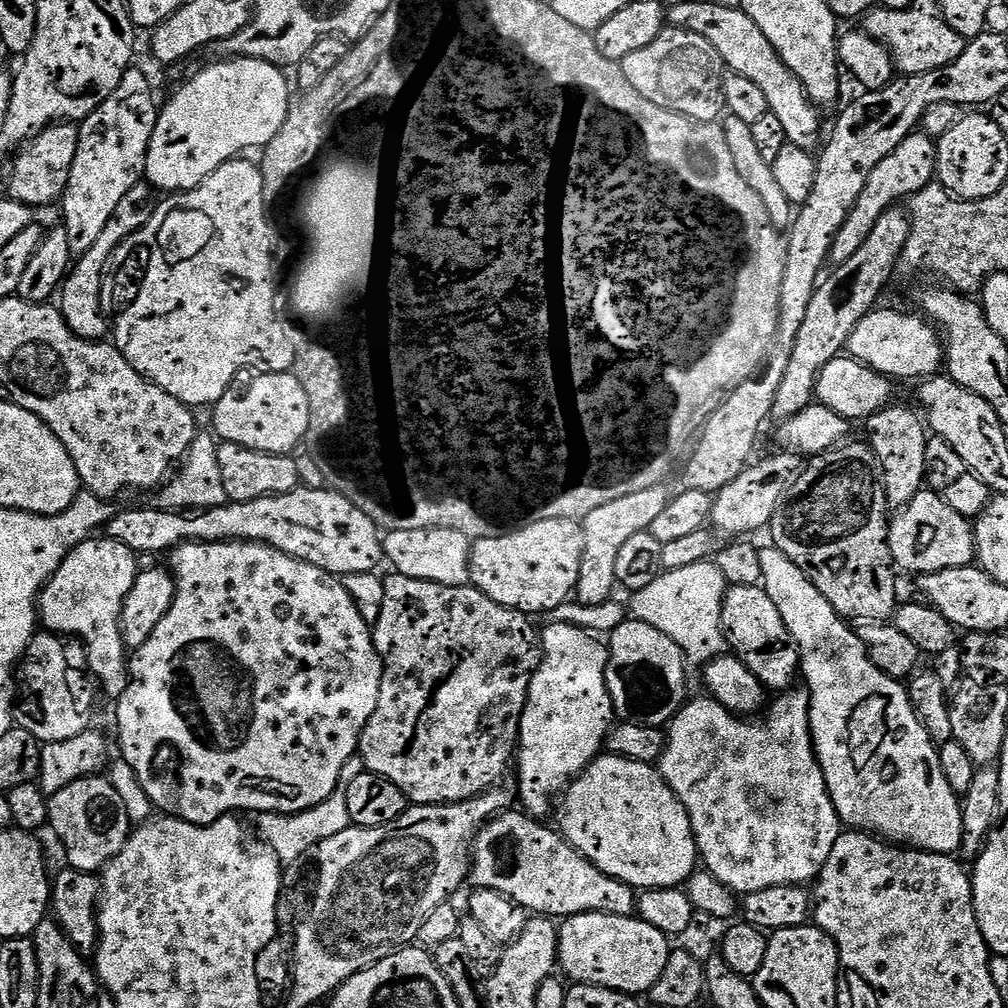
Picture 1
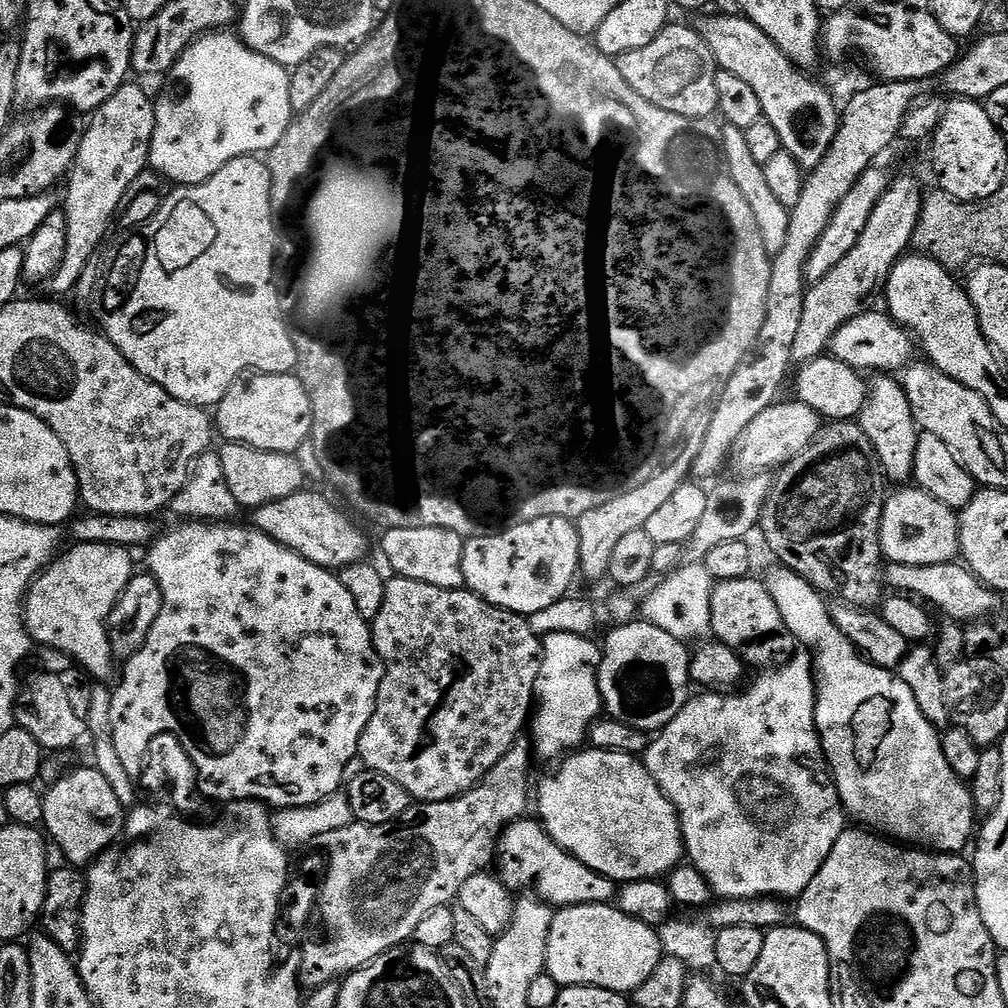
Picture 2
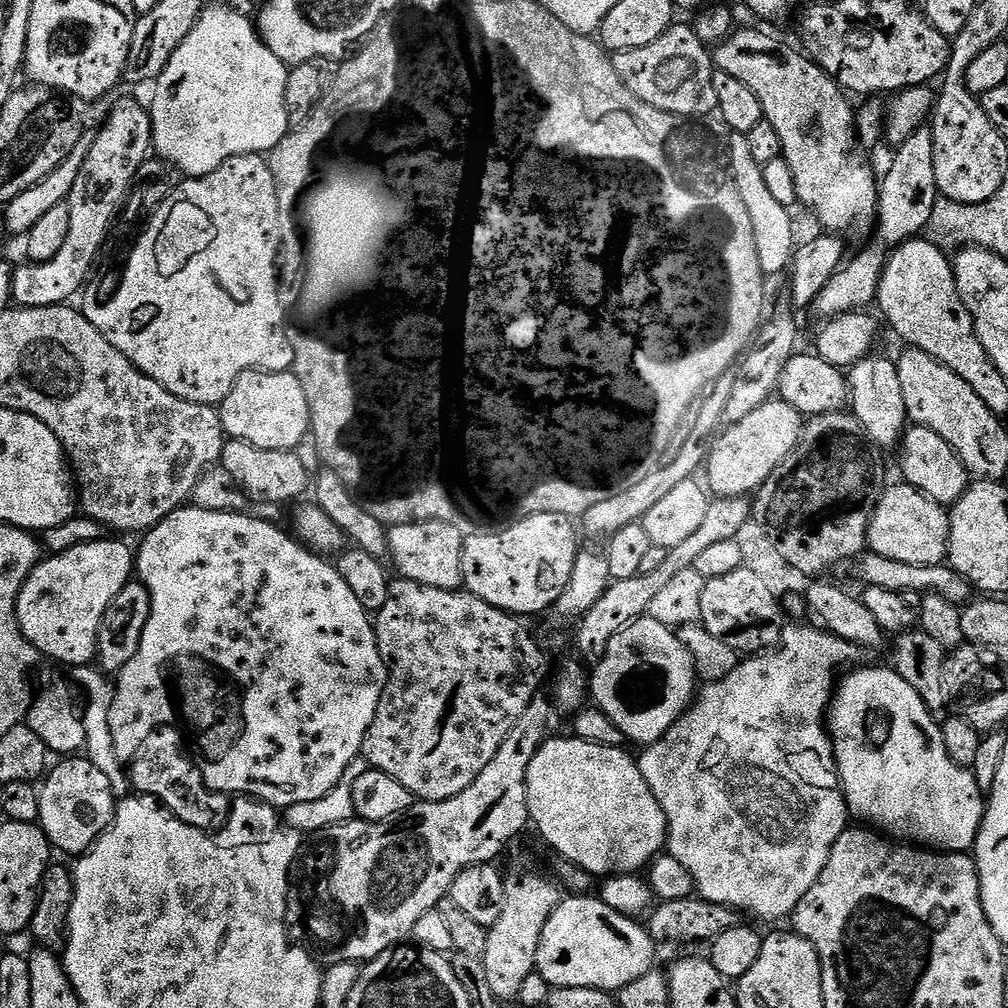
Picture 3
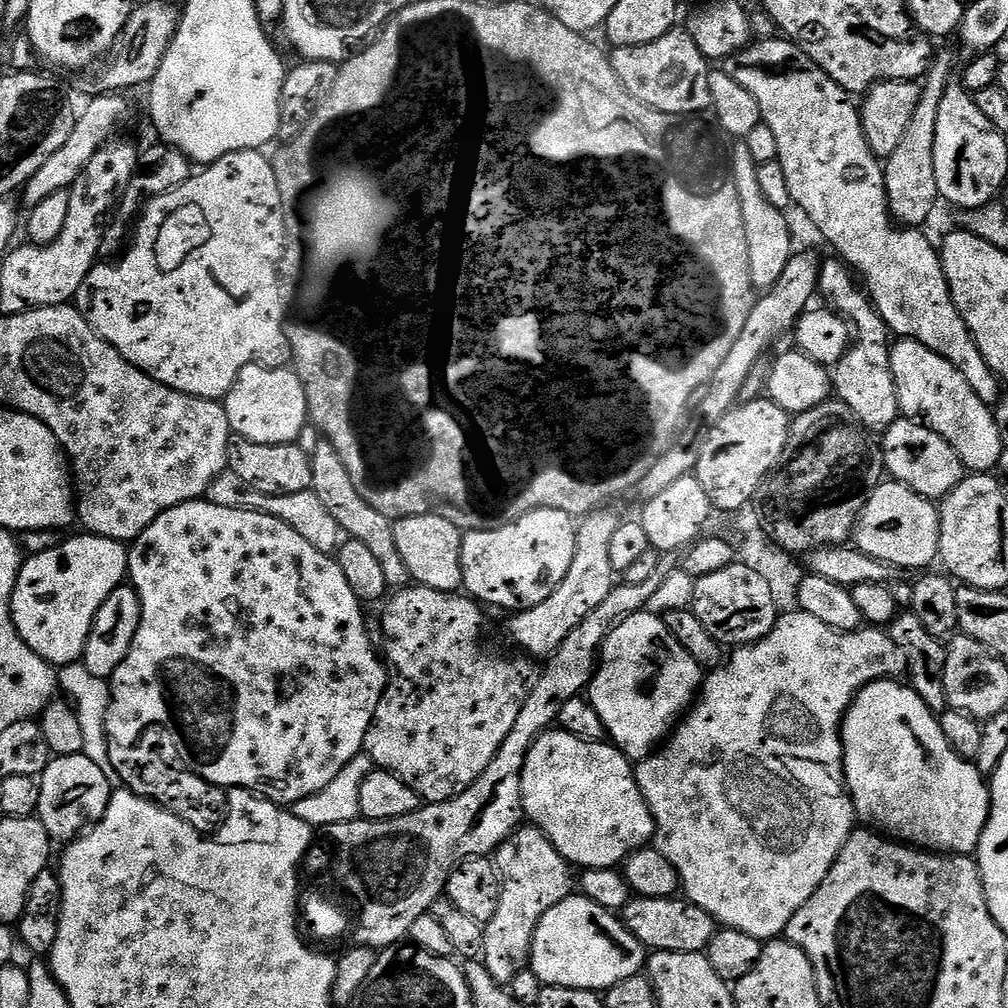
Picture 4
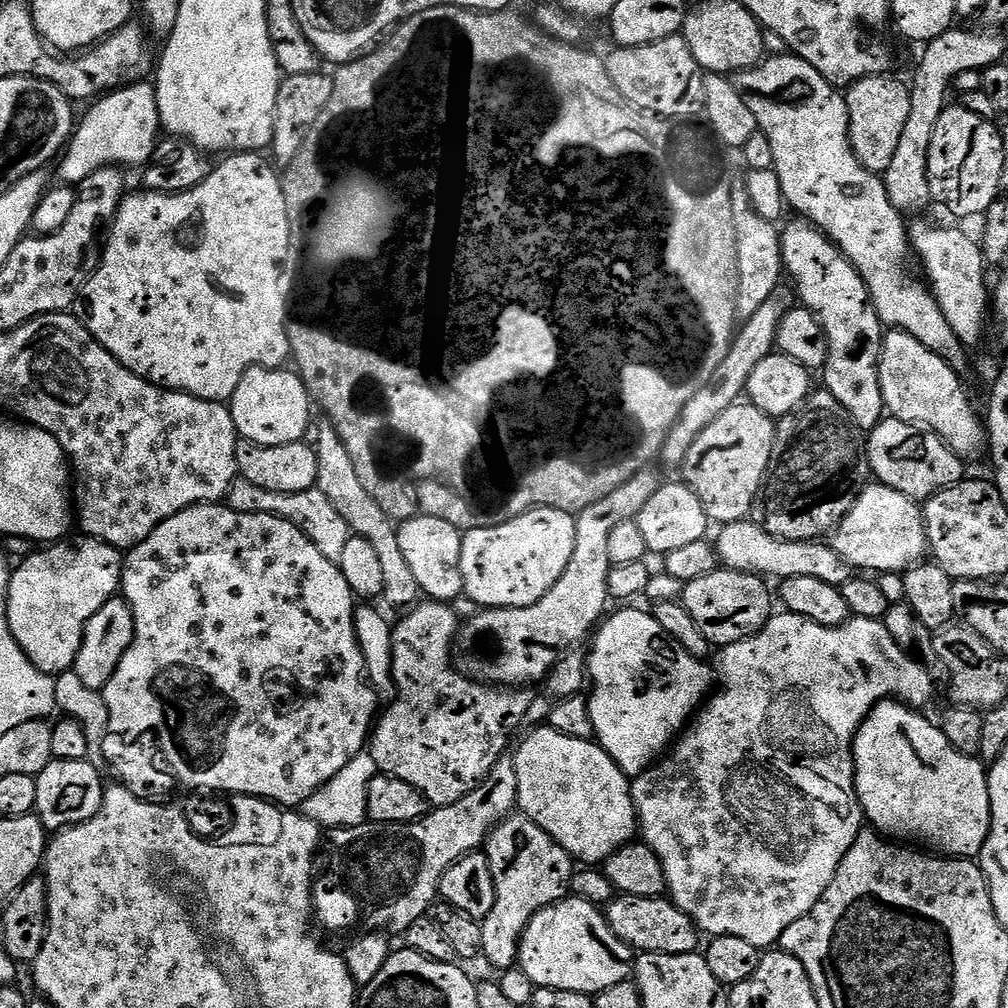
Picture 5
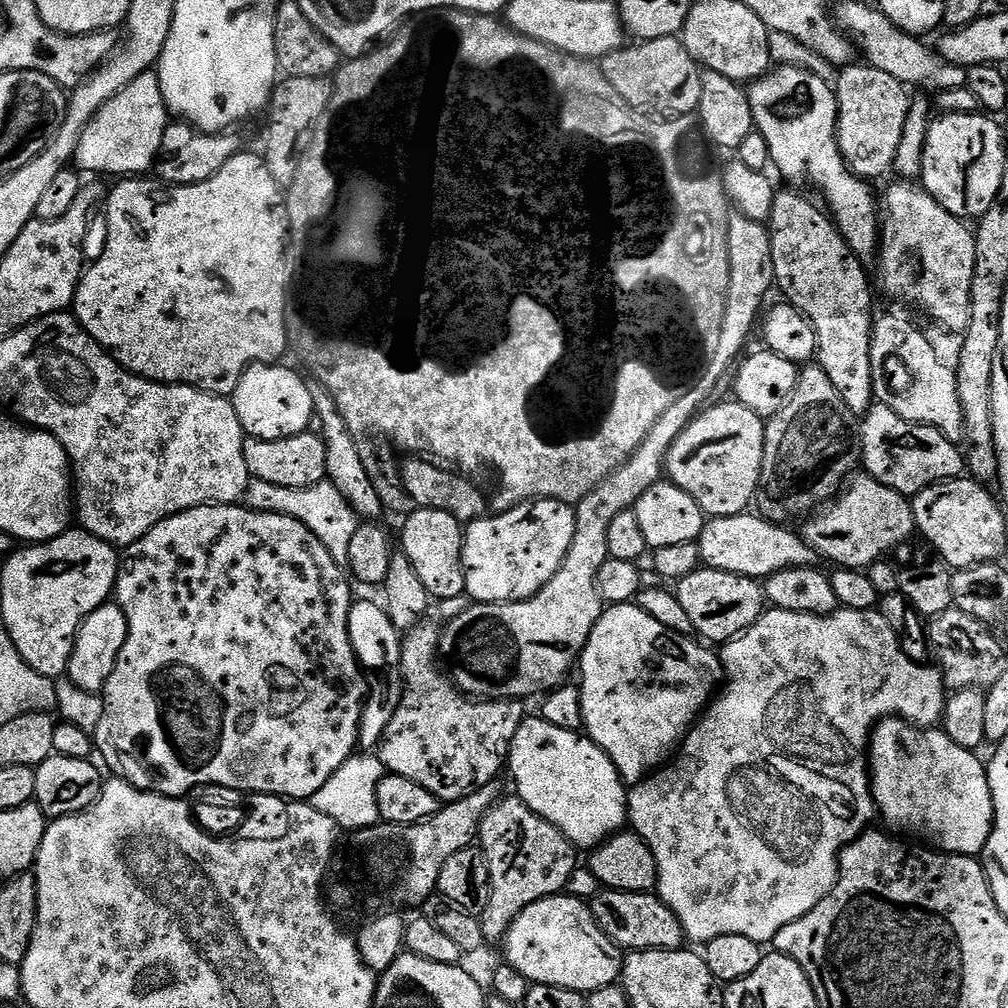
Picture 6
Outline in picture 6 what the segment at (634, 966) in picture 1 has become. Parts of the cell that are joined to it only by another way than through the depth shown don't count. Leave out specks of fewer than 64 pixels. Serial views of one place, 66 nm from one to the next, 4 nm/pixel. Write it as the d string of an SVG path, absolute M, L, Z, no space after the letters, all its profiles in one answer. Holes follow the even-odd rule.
M547 896L519 912L502 937L503 959L532 984L562 986L585 994L617 983L622 952L600 929L589 905L576 896Z

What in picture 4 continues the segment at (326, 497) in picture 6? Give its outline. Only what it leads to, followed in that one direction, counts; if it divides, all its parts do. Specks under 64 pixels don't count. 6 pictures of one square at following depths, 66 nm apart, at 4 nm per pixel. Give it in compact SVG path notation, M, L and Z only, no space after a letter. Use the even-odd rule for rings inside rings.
M226 470L222 474L218 474L218 478L214 478L214 482L208 488L206 498L214 506L270 514L274 518L286 522L294 530L298 530L298 534L302 534L302 538L306 538L306 542L310 542L310 546L329 554L335 553L342 543L342 530L338 526L338 522L334 522L334 518L330 518L330 510L326 510L326 506L322 506L322 498L318 498L318 494L311 490L298 494L278 494L277 496L262 494L258 490L246 486L246 482L242 482L242 478L238 478L238 474Z

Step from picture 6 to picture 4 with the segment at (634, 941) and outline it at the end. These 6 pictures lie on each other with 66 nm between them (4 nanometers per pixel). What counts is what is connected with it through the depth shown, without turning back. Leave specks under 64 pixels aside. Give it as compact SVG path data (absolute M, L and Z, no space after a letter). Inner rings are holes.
M636 896L629 900L628 905L622 909L622 919L625 926L642 942L645 949L652 952L677 952L690 954L691 952L704 952L708 947L710 938L718 930L716 919L706 910L694 906L686 898L646 898Z

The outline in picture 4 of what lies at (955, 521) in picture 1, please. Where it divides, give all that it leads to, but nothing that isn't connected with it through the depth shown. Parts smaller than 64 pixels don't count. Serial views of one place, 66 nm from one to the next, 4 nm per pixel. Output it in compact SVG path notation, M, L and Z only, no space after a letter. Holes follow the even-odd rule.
M881 482L872 491L872 497L866 502L864 511L860 513L860 523L854 533L855 547L870 554L870 558L878 558L891 564L893 569L924 568L927 564L936 564L940 555L940 509L926 496L920 496L910 486L899 482Z

